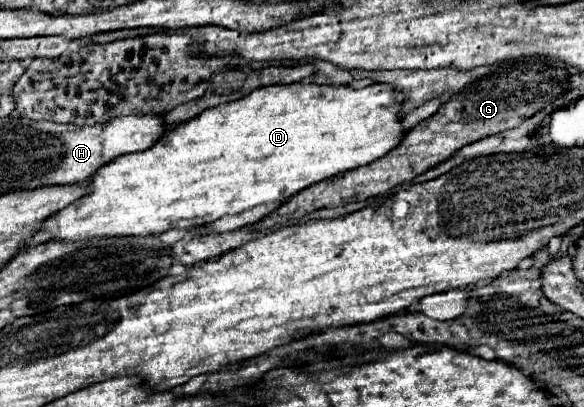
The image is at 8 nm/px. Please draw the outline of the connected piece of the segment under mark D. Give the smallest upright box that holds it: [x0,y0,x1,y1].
[44,82,406,242]

